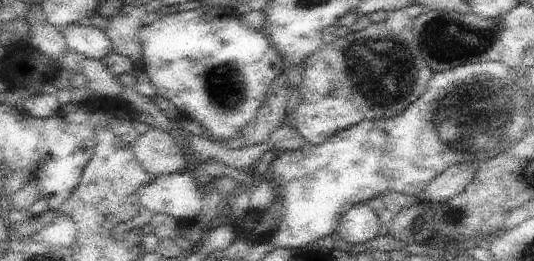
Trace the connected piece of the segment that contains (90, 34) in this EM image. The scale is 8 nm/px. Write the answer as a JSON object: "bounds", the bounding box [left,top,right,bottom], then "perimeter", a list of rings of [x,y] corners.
{"bounds":[61,23,113,60],"perimeter":[[[72,23],[66,25],[61,31],[68,47],[90,58],[103,60],[113,50],[108,35],[93,25],[85,26],[80,23]]]}

